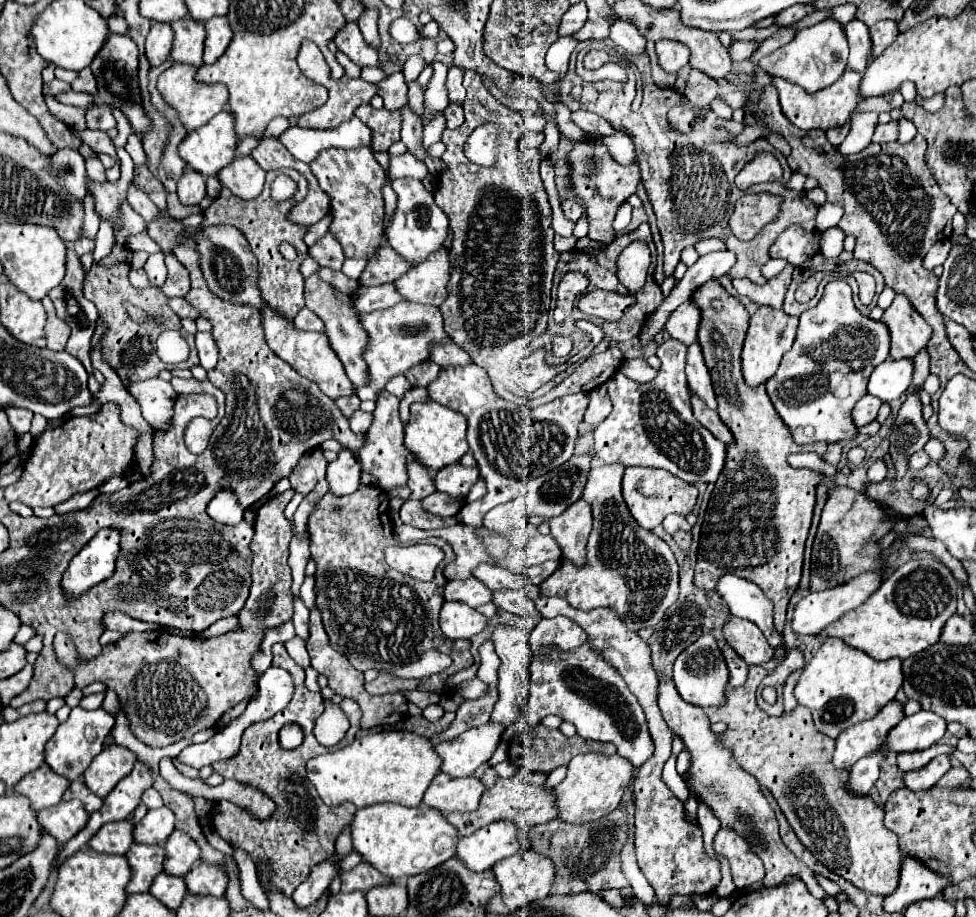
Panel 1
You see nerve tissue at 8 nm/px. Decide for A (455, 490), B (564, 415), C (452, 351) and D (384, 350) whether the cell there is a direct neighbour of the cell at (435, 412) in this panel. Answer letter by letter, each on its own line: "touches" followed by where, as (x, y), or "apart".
A: touches (445, 466)
B: touches (457, 413)
C: apart
D: apart

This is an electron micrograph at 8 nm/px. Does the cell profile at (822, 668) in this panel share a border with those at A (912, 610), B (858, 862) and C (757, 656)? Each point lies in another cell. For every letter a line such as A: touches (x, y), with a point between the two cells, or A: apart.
A: touches (861, 650)
B: touches (814, 723)
C: apart

